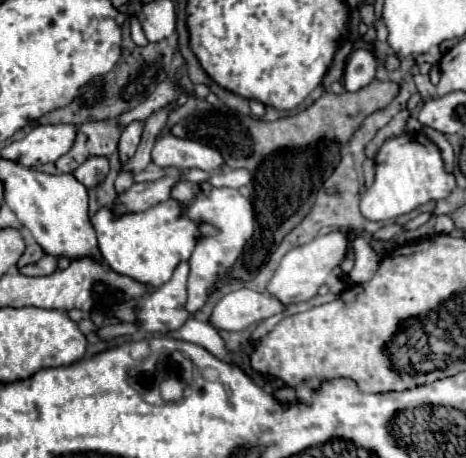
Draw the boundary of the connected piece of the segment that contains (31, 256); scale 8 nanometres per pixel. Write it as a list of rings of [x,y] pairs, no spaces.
[[[22,229],[22,233],[24,233],[24,239],[26,239],[26,251],[18,259],[18,265],[16,265],[18,269],[24,267],[24,265],[30,265],[30,263],[36,263],[44,255],[44,251],[40,249],[40,245],[36,245],[34,241],[30,241],[30,233],[24,231],[24,229]]]

